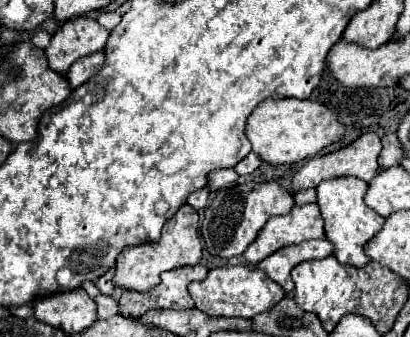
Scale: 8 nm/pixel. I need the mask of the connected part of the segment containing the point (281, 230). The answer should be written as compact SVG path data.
M318 204L294 206L286 216L272 216L242 256L248 264L256 266L276 250L310 238L324 238L324 218L320 208Z

